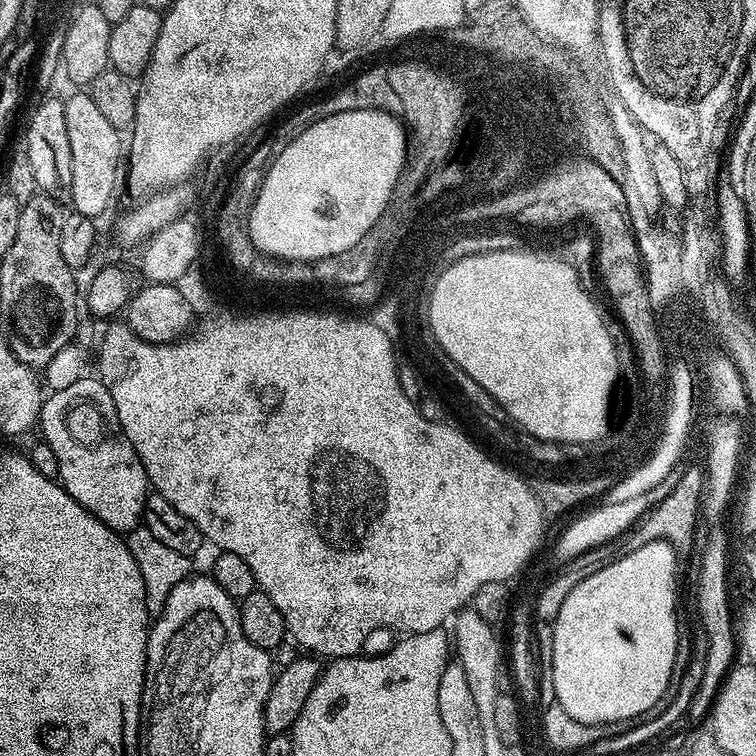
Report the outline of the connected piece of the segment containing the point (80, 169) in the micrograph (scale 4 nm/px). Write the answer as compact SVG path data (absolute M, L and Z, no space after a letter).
M76 90L72 97L64 100L66 110L66 135L70 137L70 186L68 196L72 205L71 211L86 214L93 218L100 215L112 204L112 195L116 192L116 183L122 180L122 140L121 129L110 126L109 120L98 111L91 94L84 90Z

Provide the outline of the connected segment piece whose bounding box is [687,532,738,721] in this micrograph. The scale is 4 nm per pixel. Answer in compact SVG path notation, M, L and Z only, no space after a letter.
M712 532L712 540L708 540L708 556L704 556L704 576L694 576L696 604L700 607L700 624L704 627L706 670L702 670L702 682L698 682L698 690L688 707L687 719L689 721L709 719L712 704L716 701L720 687L738 660L734 612L732 616L732 604L728 601L728 546L730 546L730 536L720 536L720 532Z

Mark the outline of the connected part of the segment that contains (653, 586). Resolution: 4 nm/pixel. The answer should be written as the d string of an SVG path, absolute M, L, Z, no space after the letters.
M652 541L648 545L642 546L641 549L636 549L611 564L605 565L597 572L590 573L588 577L578 582L566 596L566 600L562 602L562 608L558 611L558 616L552 624L550 637L553 640L552 670L556 702L566 710L566 714L570 714L570 718L578 718L578 722L587 724L620 723L624 719L632 719L638 714L650 710L650 706L661 703L669 695L670 685L673 683L674 673L678 668L676 647L680 644L680 632L676 629L676 560L678 560L678 553L668 541Z

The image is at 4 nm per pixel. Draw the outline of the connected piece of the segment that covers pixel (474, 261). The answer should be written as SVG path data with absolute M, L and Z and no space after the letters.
M513 250L510 252L477 252L475 254L466 254L461 260L456 261L448 269L441 271L440 276L436 280L432 294L428 300L428 325L431 328L433 337L437 339L439 344L439 351L449 356L453 363L457 364L462 370L474 378L474 381L478 382L482 389L488 391L490 395L504 408L505 414L509 421L521 424L525 428L524 432L529 436L535 436L539 440L551 440L556 441L560 444L581 444L587 438L587 436L596 436L596 433L604 426L604 413L605 413L605 400L608 400L608 384L612 384L612 350L611 345L608 343L608 337L605 335L604 328L600 326L601 322L604 321L605 317L602 312L596 309L594 301L588 297L588 288L580 282L578 274L576 273L575 267L571 263L568 264L564 260L559 260L556 256L543 256L540 252L524 252L525 250Z

